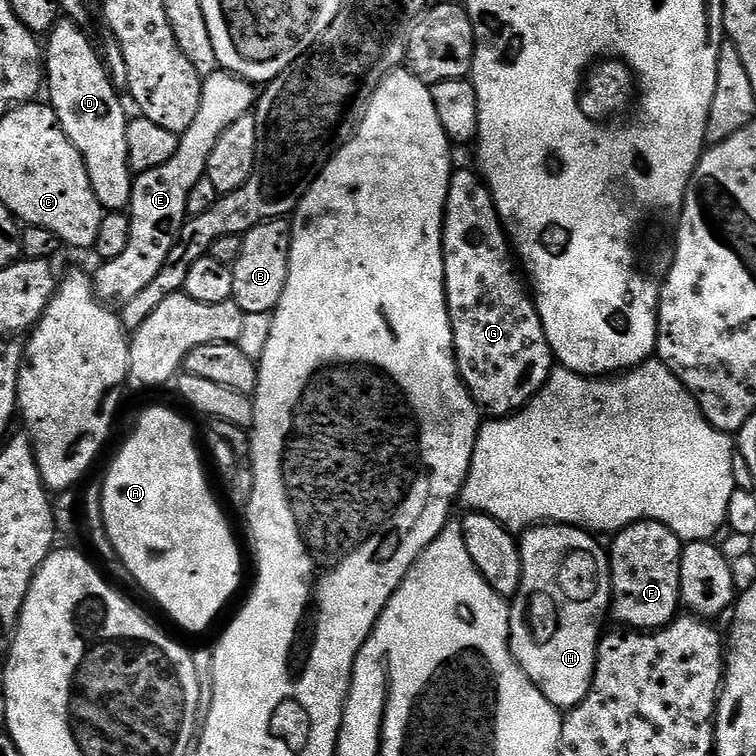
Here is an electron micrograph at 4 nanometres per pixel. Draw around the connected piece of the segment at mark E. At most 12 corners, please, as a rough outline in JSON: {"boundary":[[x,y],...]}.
{"boundary":[[233,72],[203,77],[174,158],[135,177],[130,242],[94,272],[123,306],[158,278],[218,138],[253,111]]}

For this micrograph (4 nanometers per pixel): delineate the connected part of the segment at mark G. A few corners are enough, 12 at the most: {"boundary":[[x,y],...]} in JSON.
{"boundary":[[453,171],[444,293],[485,413],[519,412],[554,357],[492,195]]}

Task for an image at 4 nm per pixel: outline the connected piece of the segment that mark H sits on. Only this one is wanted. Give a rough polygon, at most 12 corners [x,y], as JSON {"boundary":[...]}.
{"boundary":[[593,533],[519,537],[512,657],[561,710],[586,698],[612,606]]}

